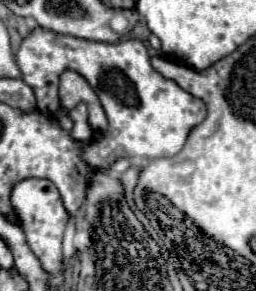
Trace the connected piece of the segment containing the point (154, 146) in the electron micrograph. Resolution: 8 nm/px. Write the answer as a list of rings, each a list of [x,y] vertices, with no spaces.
[[[44,28],[34,30],[16,54],[22,80],[34,90],[38,110],[54,116],[60,110],[58,78],[64,70],[76,70],[98,94],[108,116],[108,130],[82,150],[82,160],[96,172],[108,170],[120,158],[164,158],[184,146],[188,132],[206,118],[206,104],[164,78],[150,66],[150,56],[140,40],[104,44],[62,36]]]

